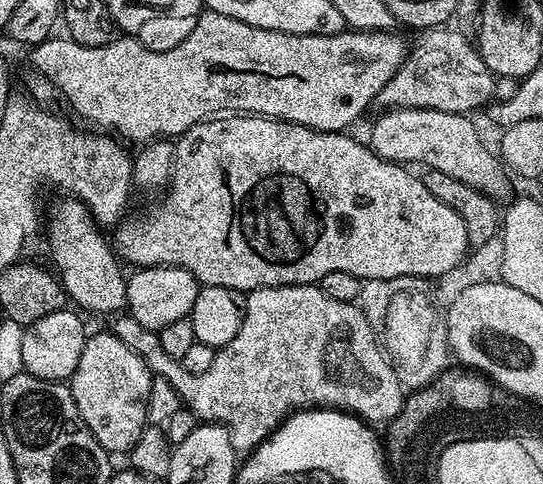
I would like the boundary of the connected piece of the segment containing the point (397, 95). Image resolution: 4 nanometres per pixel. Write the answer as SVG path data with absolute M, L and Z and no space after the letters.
M450 26L433 27L422 32L423 40L410 48L408 57L393 73L393 77L381 89L377 103L380 108L394 109L397 107L416 107L417 109L433 109L454 115L467 115L478 107L486 108L494 98L494 83L496 75L485 65L479 55L478 46L471 43L459 31L450 31Z

